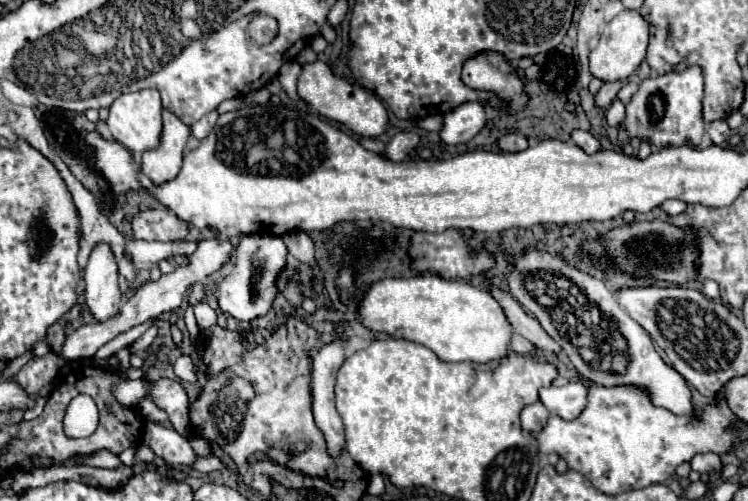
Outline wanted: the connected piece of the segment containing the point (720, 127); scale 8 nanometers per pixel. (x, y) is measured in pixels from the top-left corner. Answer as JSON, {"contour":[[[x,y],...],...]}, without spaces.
{"contour":[[[716,120],[716,122],[710,122],[708,126],[708,136],[712,138],[714,144],[724,144],[728,138],[730,138],[730,128],[724,120]]]}

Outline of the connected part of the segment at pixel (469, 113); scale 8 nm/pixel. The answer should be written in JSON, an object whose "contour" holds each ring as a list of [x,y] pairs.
{"contour":[[[466,102],[452,112],[444,114],[444,126],[440,138],[446,144],[464,144],[474,138],[486,126],[484,106],[478,102]]]}

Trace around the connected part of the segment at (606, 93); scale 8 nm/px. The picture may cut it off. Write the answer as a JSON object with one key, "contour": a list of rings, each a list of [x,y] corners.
{"contour":[[[606,82],[606,84],[602,84],[602,88],[594,96],[594,104],[598,108],[608,108],[622,86],[624,86],[624,82]]]}

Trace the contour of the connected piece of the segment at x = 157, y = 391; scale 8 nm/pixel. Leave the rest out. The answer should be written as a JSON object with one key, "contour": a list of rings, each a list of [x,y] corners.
{"contour":[[[160,378],[156,382],[150,380],[150,390],[146,394],[160,410],[164,410],[170,416],[170,422],[174,424],[176,432],[182,436],[190,434],[188,426],[188,396],[180,382]]]}

